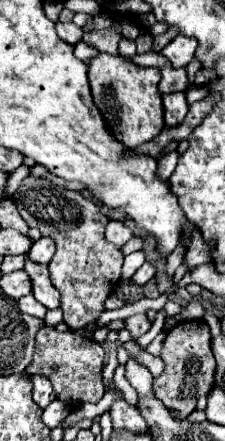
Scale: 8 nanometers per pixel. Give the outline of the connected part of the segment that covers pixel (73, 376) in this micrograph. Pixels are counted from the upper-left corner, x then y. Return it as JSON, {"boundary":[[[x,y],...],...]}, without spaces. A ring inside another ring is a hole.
{"boundary":[[[40,328],[40,332],[36,334],[36,350],[34,350],[34,360],[30,362],[30,366],[26,368],[26,374],[34,376],[46,376],[56,392],[56,398],[64,402],[64,382],[80,382],[78,384],[78,394],[82,402],[98,402],[104,394],[104,386],[102,386],[102,364],[104,364],[104,346],[100,342],[90,342],[86,340],[80,332],[56,332],[54,328]],[[64,352],[72,354],[72,358],[64,360]]]}

